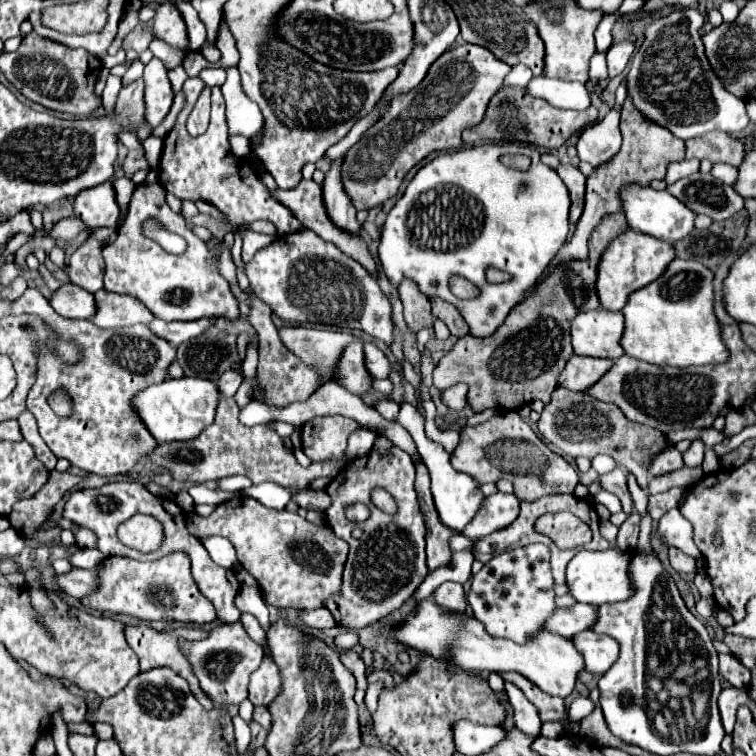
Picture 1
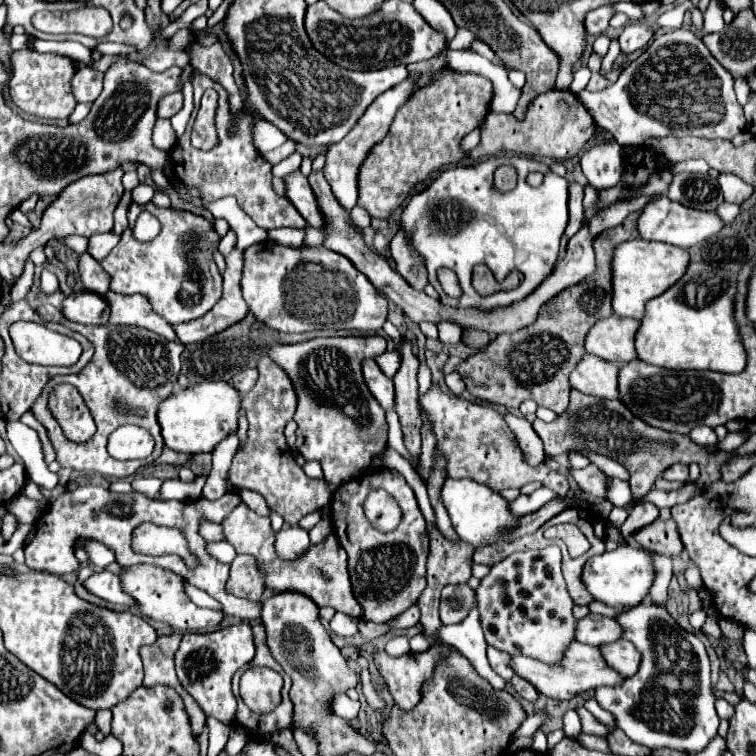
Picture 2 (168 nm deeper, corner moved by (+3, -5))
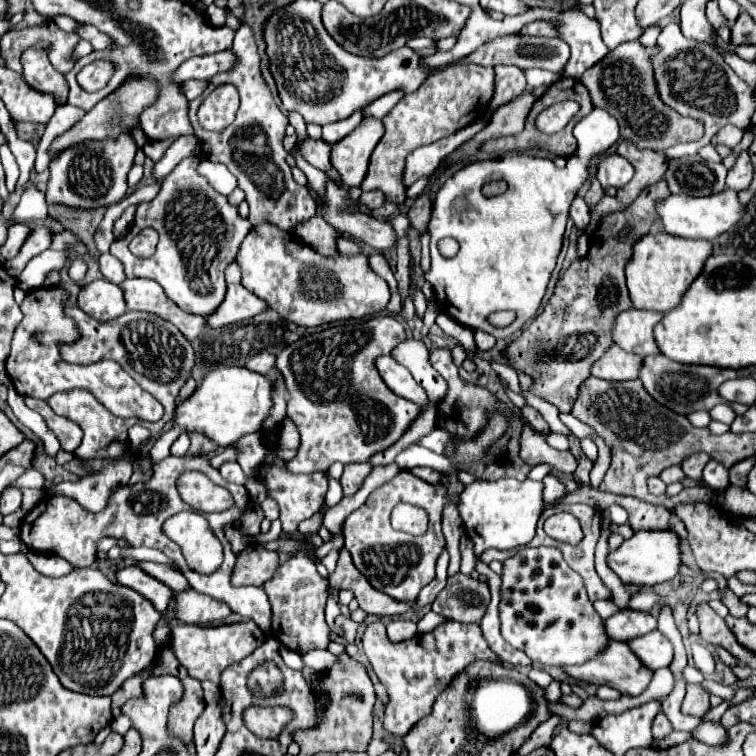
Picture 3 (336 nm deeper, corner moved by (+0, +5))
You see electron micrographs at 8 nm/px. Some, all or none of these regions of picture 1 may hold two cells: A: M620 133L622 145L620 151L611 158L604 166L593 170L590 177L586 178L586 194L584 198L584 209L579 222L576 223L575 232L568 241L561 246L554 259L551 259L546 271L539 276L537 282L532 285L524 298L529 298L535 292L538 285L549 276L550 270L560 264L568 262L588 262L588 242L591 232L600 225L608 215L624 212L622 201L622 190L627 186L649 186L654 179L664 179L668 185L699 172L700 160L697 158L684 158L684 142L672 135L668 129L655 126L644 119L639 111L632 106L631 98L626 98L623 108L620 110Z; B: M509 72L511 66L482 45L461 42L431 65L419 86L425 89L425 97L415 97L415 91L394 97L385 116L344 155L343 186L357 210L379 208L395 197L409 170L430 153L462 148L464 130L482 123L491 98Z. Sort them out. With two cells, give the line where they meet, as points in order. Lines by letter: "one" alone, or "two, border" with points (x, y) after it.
A: two, border (684, 158), (673, 161), (667, 167), (664, 179)
B: one

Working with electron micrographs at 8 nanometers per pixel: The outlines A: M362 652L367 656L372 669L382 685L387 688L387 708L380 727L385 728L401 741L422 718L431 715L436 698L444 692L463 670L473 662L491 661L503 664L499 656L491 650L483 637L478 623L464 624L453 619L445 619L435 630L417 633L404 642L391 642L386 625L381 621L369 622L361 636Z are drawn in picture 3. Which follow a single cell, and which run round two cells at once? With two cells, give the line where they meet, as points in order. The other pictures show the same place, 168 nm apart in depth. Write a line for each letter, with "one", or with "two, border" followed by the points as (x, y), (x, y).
A: one

